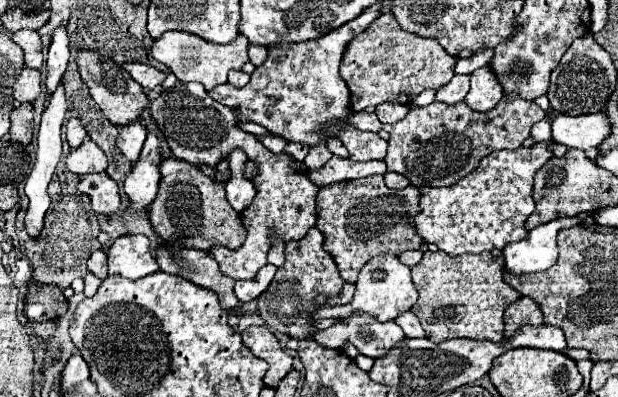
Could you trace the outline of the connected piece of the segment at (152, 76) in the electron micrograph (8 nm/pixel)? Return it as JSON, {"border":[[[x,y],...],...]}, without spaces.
{"border":[[[125,63],[123,67],[131,73],[131,77],[133,77],[143,89],[155,89],[155,87],[159,87],[159,85],[165,81],[165,77],[167,77],[163,71],[159,71],[159,69],[151,67],[151,65],[143,65],[143,63]]]}

